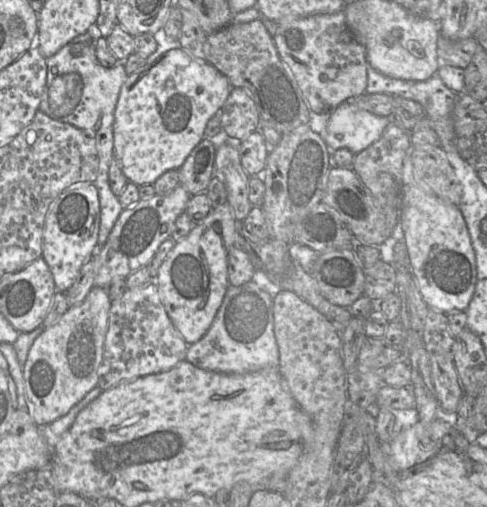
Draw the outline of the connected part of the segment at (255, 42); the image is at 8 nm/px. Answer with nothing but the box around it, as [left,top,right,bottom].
[204,20,311,135]

